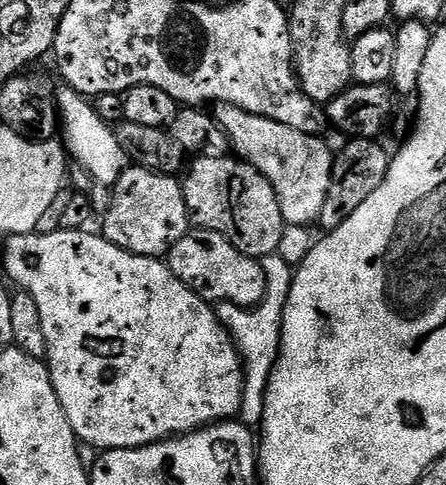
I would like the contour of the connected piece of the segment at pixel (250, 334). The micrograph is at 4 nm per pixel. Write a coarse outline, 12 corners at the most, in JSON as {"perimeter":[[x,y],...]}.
{"perimeter":[[277,253],[261,260],[266,296],[217,304],[242,357],[241,422],[262,426],[294,280]]}

